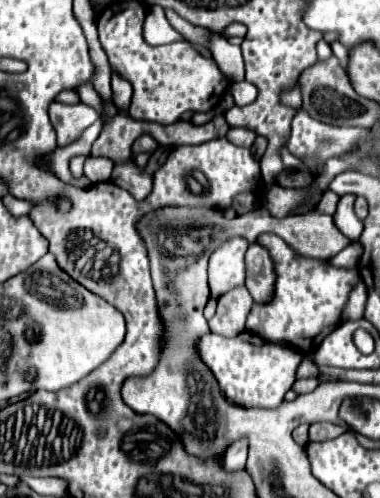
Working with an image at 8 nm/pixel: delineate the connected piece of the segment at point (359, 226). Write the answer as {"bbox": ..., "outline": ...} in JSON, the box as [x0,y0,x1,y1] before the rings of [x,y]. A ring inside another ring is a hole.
{"bbox":[333,194,363,240],"outline":[[[347,194],[347,196],[341,196],[339,204],[337,204],[337,212],[333,216],[335,220],[335,226],[349,238],[349,240],[357,240],[363,232],[363,220],[359,220],[355,216],[355,210],[353,210],[353,200],[355,196]]]}

